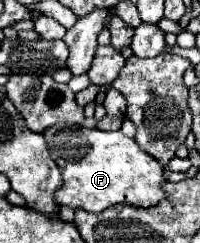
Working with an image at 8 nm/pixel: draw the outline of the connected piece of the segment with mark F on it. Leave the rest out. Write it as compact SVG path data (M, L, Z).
M53 125L43 131L43 137L63 175L63 185L55 193L59 205L99 213L117 203L151 207L165 197L161 191L161 181L165 179L163 167L141 151L135 139L125 137L121 131L103 133L99 129L81 127L79 133L79 125Z

